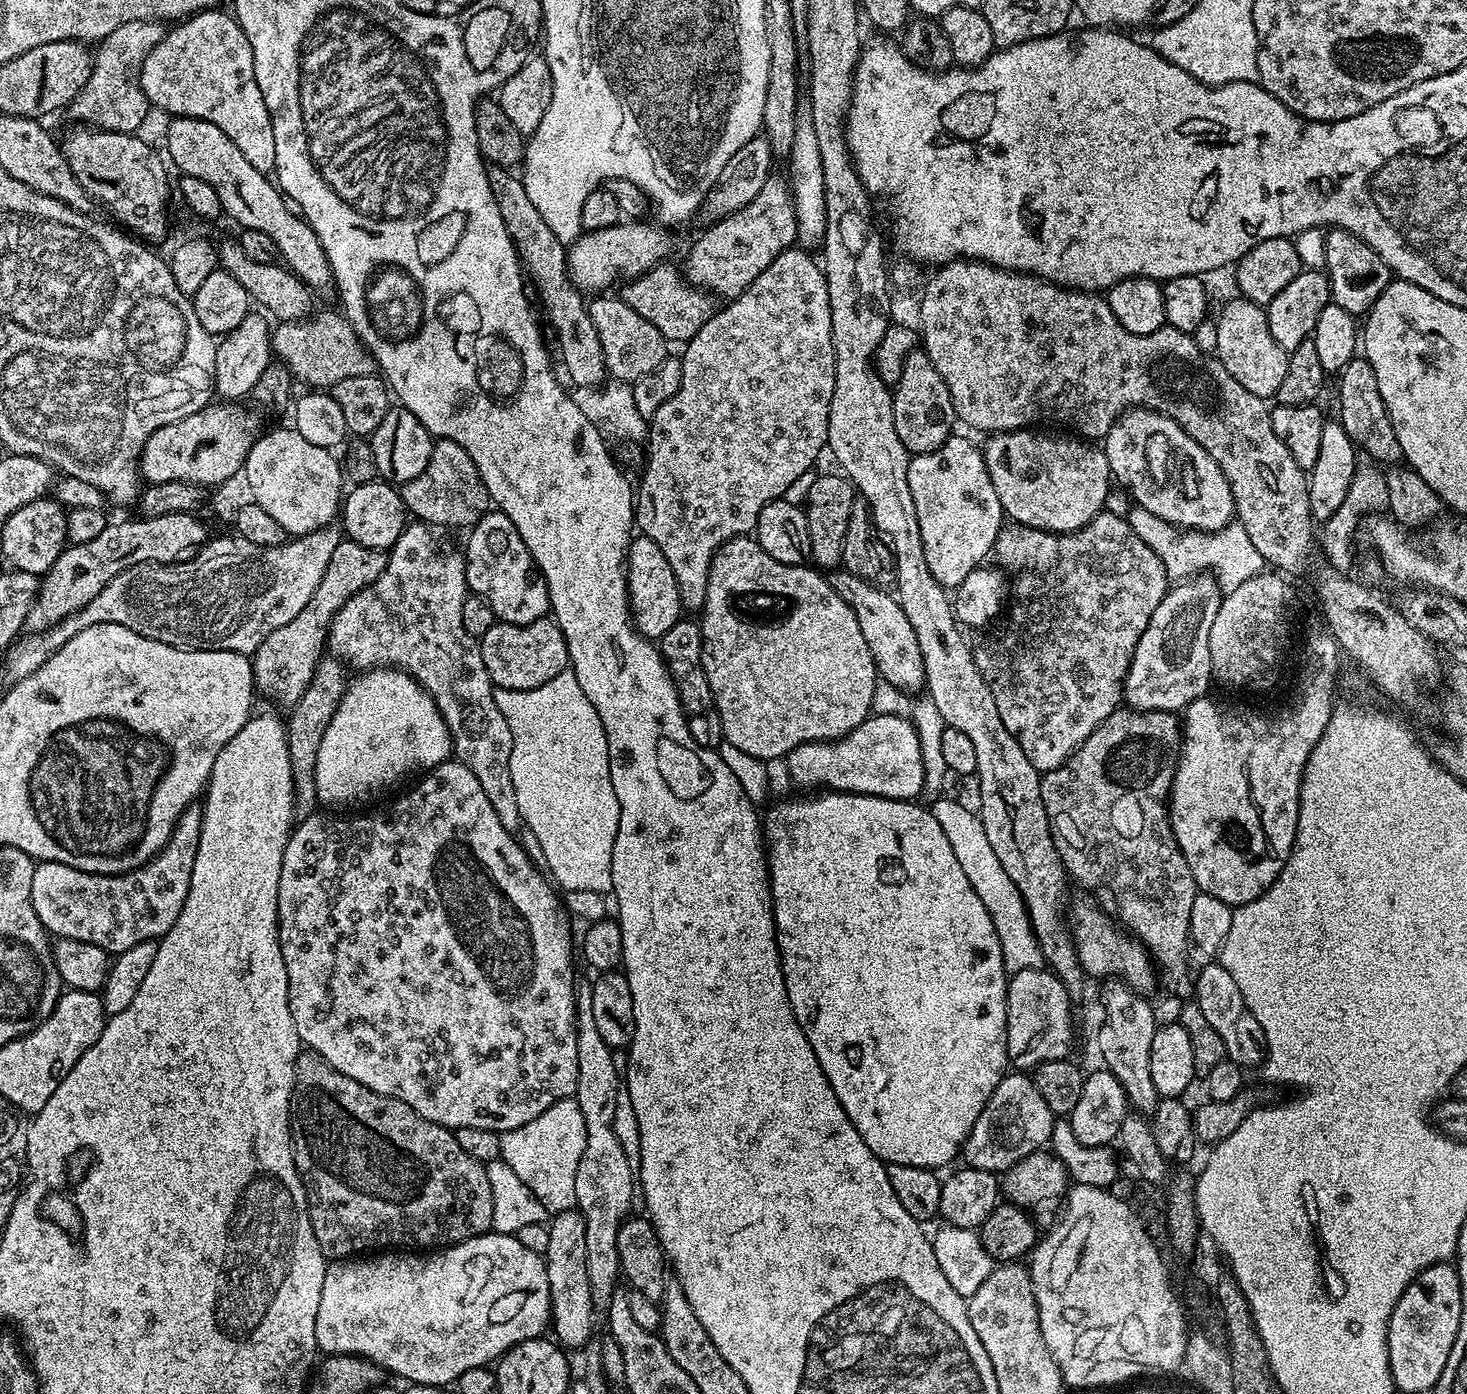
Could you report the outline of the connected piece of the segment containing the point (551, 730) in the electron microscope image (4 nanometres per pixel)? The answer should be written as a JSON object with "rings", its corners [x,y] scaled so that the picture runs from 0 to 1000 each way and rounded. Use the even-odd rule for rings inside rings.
{"rings":[[[389,481],[380,483],[375,486],[375,489],[369,489],[369,492],[364,492],[364,495],[338,494],[337,504],[348,521],[348,558],[350,558],[354,587],[363,596],[374,619],[376,631],[384,638],[391,637],[414,641],[417,636],[417,613],[423,579],[421,570],[419,570],[419,561],[416,561],[413,524],[410,524],[408,509],[402,506],[402,501],[397,498],[397,492],[394,492],[394,486]]]}

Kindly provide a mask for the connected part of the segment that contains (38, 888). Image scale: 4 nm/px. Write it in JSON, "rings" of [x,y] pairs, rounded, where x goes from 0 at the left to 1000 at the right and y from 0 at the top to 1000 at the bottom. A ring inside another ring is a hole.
{"rings":[[[136,579],[126,580],[113,608],[96,623],[84,626],[82,628],[67,628],[59,624],[50,624],[50,621],[45,621],[42,618],[27,618],[21,631],[21,646],[29,664],[36,672],[64,676],[64,679],[70,679],[70,681],[75,684],[89,681],[89,679],[94,679],[94,676],[108,675],[116,667],[116,664],[121,661],[121,656],[124,656],[124,650],[130,638],[130,627],[132,627],[132,615],[135,613],[138,589],[139,583]]]}

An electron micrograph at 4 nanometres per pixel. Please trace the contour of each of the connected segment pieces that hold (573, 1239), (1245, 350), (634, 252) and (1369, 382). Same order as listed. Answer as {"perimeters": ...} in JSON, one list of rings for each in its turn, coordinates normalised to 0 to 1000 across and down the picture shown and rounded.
{"perimeters":[[[[395,869],[380,869],[376,873],[374,885],[375,894],[372,899],[372,906],[377,943],[375,953],[379,955],[378,961],[385,968],[397,968],[404,958],[404,947],[401,943],[405,941],[402,931],[402,917],[399,914],[399,877]]],[[[842,214],[832,224],[828,230],[830,237],[830,245],[828,250],[830,258],[838,265],[846,277],[849,277],[852,283],[860,286],[869,285],[871,277],[874,277],[874,271],[877,271],[878,253],[868,245],[868,240],[866,240],[864,223],[853,215]]],[[[422,159],[413,164],[397,167],[387,180],[387,198],[390,204],[399,211],[408,211],[416,207],[414,206],[419,201],[437,198],[456,184],[454,184],[458,178],[458,172],[455,167],[456,166],[446,160],[439,160],[440,159]]],[[[922,257],[912,268],[912,272],[913,272],[913,296],[912,296],[912,301],[913,305],[918,308],[918,311],[920,311],[920,314],[928,325],[933,324],[939,330],[935,329],[939,334],[954,334],[956,330],[956,320],[953,320],[953,311],[950,311],[950,306],[948,303],[946,295],[942,288],[942,283],[939,283],[939,271],[937,271],[937,263],[934,263],[934,260],[931,258]]]]}

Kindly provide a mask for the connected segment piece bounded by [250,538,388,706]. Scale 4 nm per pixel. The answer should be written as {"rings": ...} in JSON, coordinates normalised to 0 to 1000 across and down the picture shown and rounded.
{"rings":[[[237,386],[232,387],[232,390],[228,392],[228,397],[225,397],[225,406],[222,406],[222,412],[219,412],[219,418],[217,418],[217,423],[214,423],[211,432],[209,432],[205,439],[198,443],[195,449],[190,449],[190,452],[185,453],[171,468],[174,496],[189,499],[195,506],[202,506],[209,492],[211,492],[211,486],[214,486],[214,481],[222,470],[224,450],[226,448],[228,440],[233,438],[234,433],[241,425],[256,417],[264,405],[264,396],[262,394],[247,392]]]}

